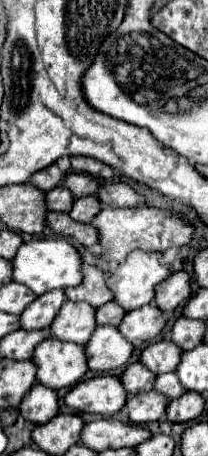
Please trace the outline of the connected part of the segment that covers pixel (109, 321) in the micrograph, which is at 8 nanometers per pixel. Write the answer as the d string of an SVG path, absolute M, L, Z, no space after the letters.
M109 301L95 311L97 325L119 325L123 315L125 315L125 311L115 301Z

